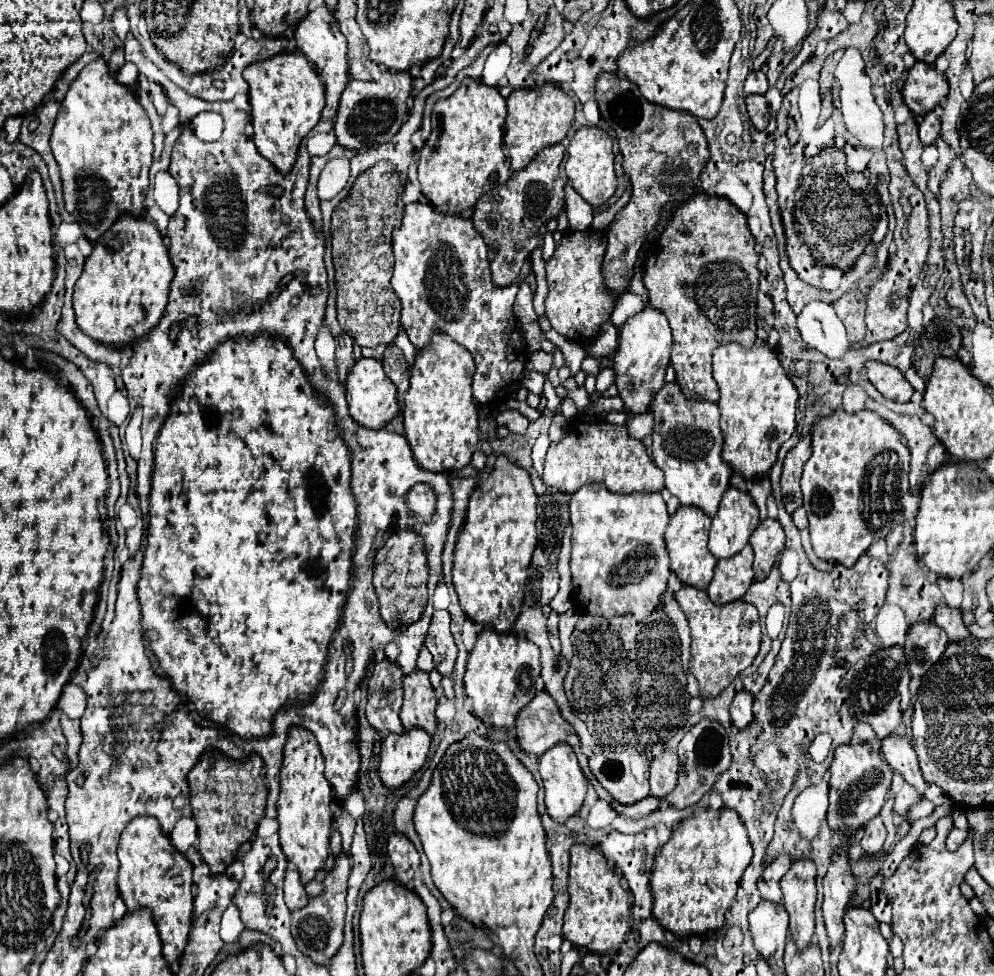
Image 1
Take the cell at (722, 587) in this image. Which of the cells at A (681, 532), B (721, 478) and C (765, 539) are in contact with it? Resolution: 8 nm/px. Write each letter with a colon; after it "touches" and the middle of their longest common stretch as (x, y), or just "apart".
A: touches (712, 574)
B: apart
C: touches (753, 560)

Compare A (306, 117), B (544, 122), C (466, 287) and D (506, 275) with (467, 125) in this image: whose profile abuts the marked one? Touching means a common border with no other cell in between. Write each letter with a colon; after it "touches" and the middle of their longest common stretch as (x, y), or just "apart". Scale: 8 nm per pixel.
A: apart
B: touches (504, 134)
C: touches (438, 210)
D: touches (492, 189)

